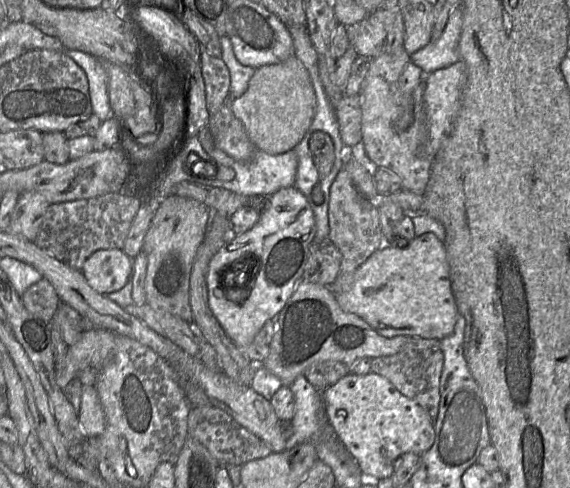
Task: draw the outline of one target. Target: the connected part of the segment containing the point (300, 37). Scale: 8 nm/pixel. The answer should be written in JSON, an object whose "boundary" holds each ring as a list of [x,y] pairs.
{"boundary":[[[306,25],[291,26],[288,29],[293,39],[294,56],[297,57],[306,68],[315,95],[315,111],[311,124],[301,141],[294,148],[298,159],[294,187],[305,196],[313,211],[316,226],[313,243],[318,243],[328,238],[328,203],[330,187],[338,172],[343,167],[346,147],[341,141],[334,106],[325,93],[322,85],[318,55],[311,43]]]}

